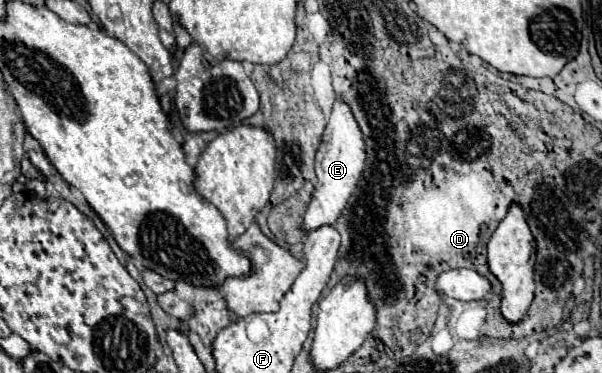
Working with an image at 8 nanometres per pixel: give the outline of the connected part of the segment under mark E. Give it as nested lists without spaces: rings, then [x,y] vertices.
[[[335,101],[329,123],[323,133],[323,143],[317,151],[315,159],[315,173],[317,173],[317,185],[311,197],[311,203],[307,207],[305,219],[301,229],[305,233],[315,231],[323,225],[335,225],[337,217],[341,215],[343,207],[347,205],[347,199],[351,197],[351,191],[357,187],[357,181],[361,177],[365,163],[365,143],[359,125],[355,123],[349,107],[343,101]]]

